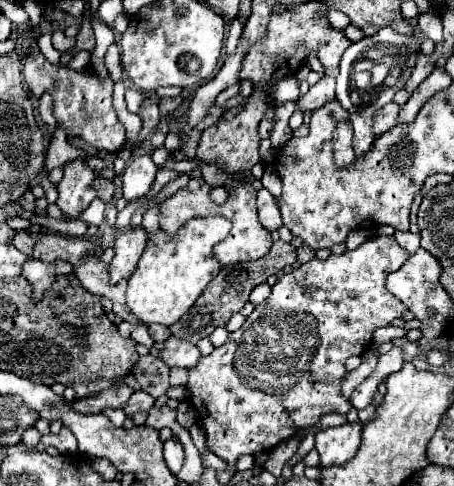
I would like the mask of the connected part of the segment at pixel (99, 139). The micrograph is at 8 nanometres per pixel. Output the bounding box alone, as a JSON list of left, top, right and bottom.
[24,57,126,151]

